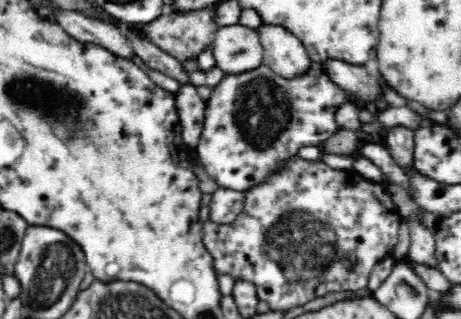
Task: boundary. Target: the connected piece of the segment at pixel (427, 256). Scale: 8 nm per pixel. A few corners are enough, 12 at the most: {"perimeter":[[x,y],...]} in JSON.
{"perimeter":[[417,220],[409,223],[408,258],[438,269],[433,232]]}

